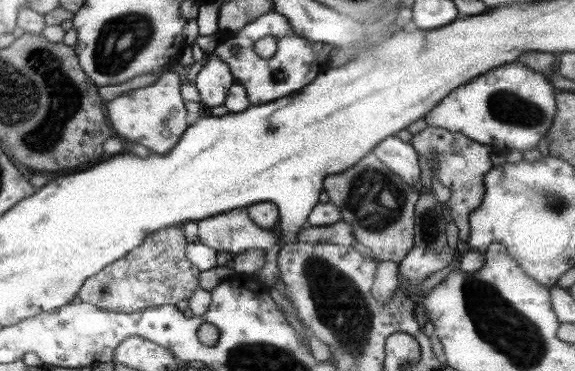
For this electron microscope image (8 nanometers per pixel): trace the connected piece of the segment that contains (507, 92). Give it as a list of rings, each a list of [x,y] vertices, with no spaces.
[[[517,60],[506,63],[484,76],[454,90],[424,120],[428,125],[459,133],[496,149],[520,150],[522,153],[538,146],[540,138],[550,131],[556,116],[554,88],[542,74]]]

